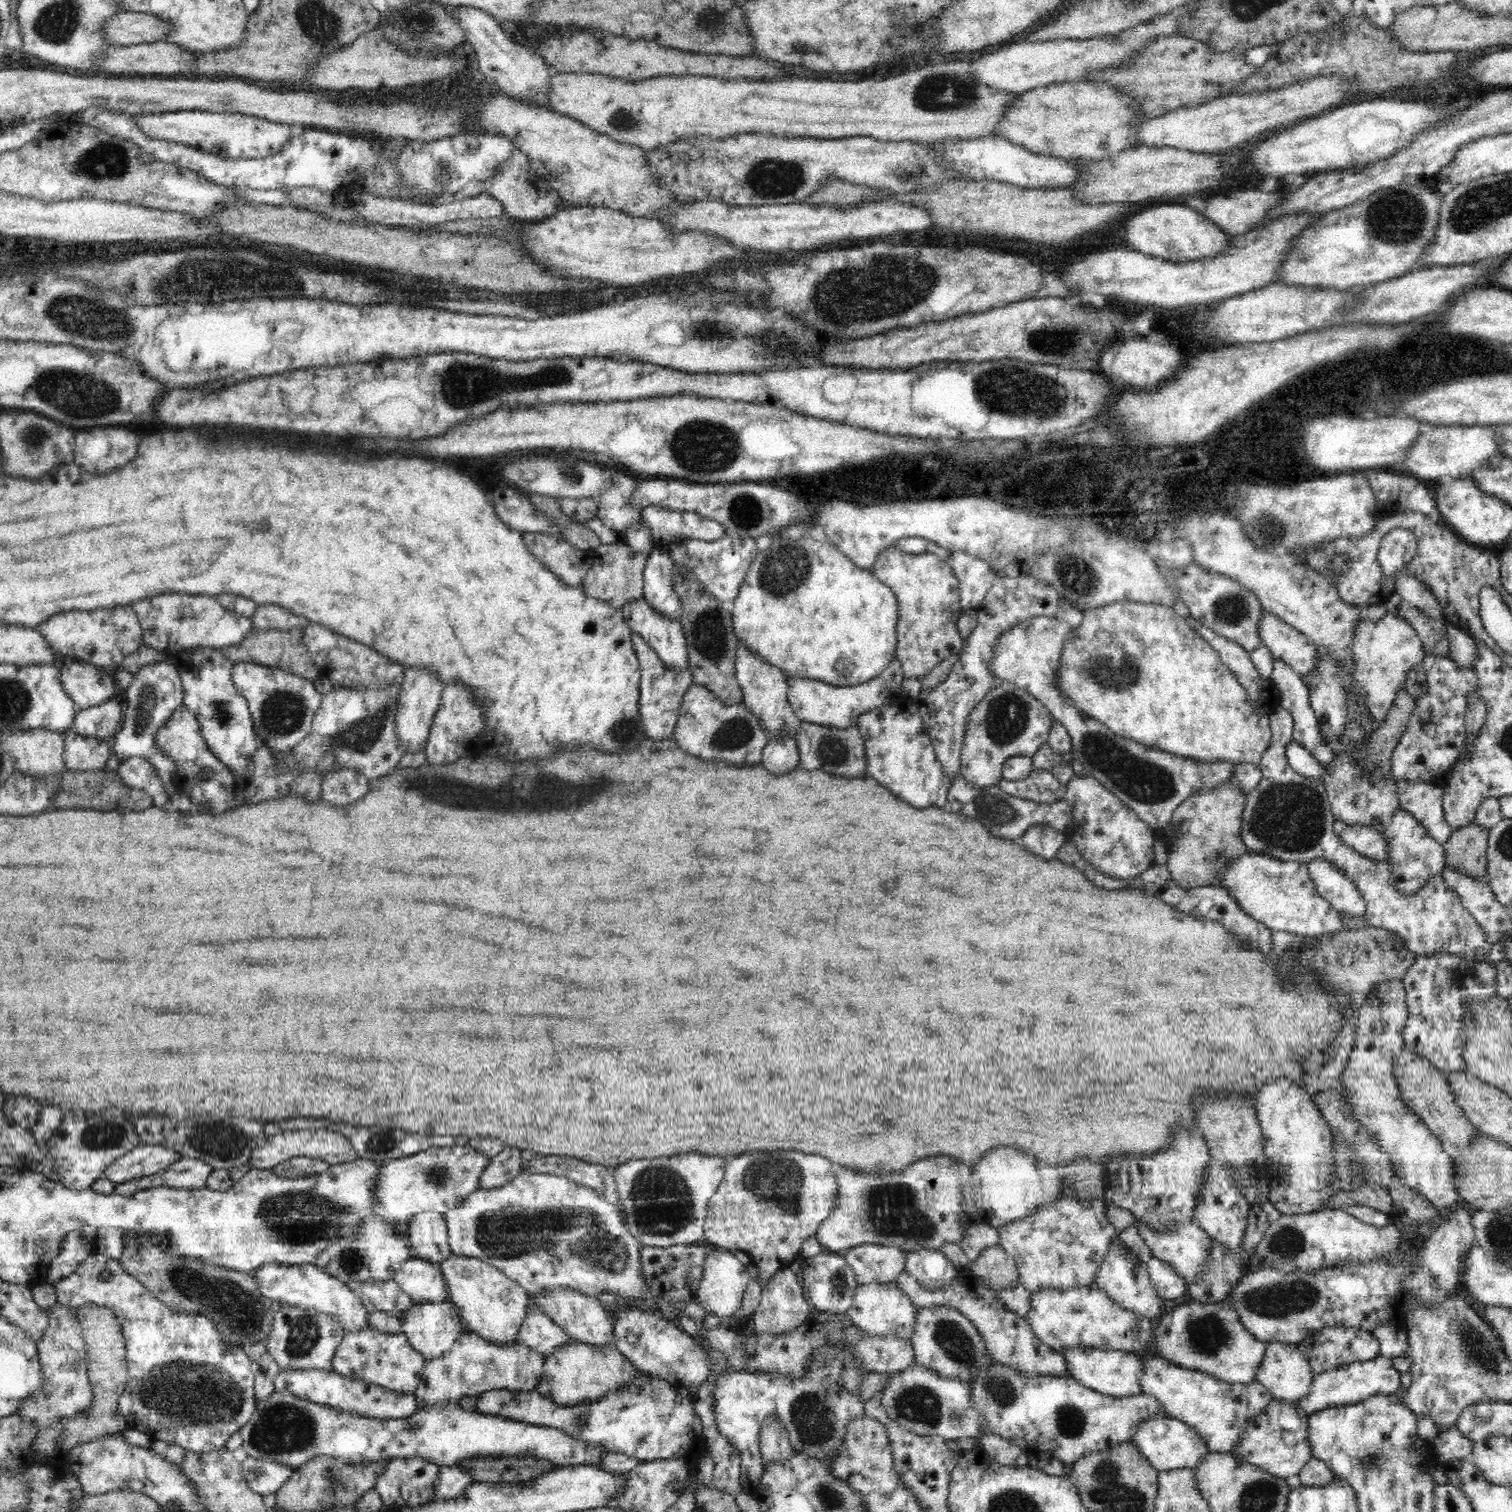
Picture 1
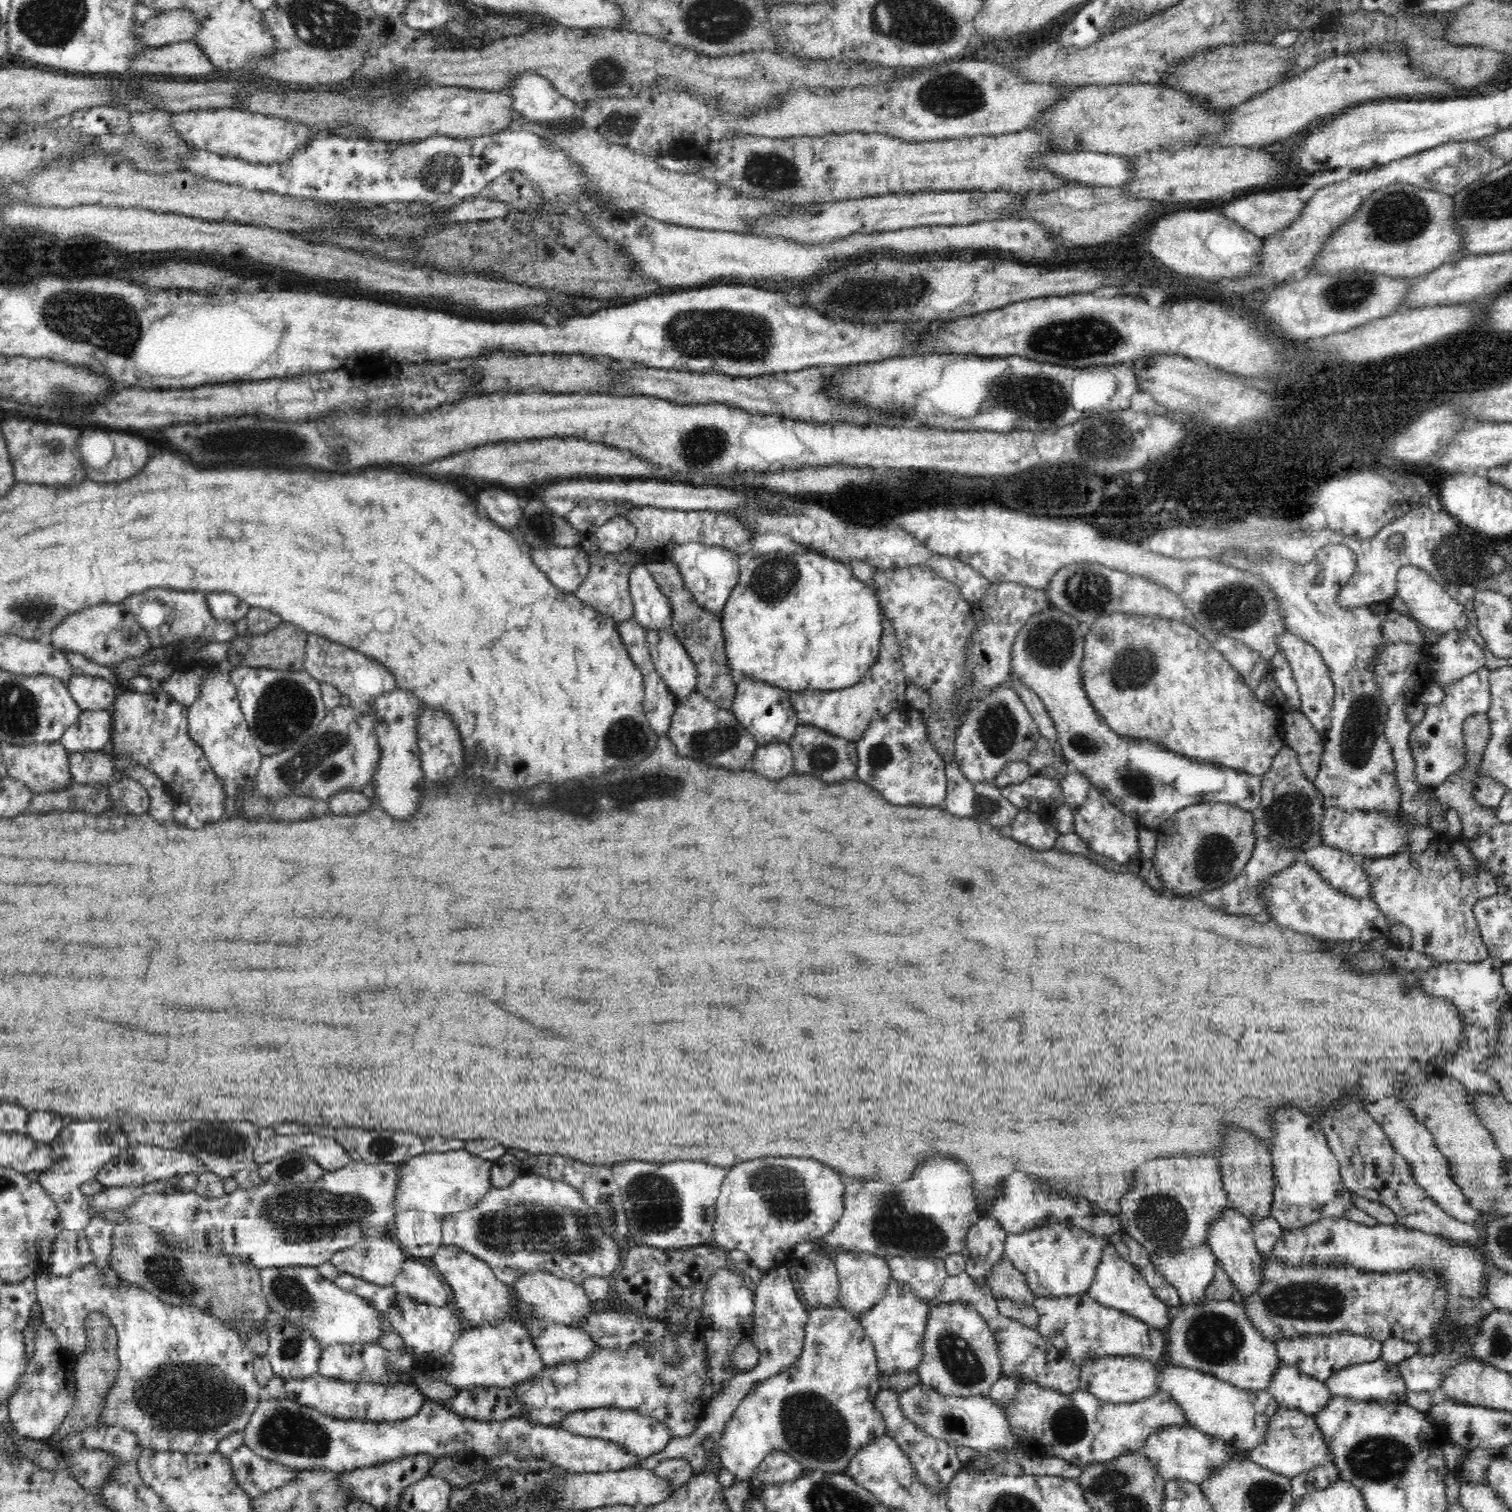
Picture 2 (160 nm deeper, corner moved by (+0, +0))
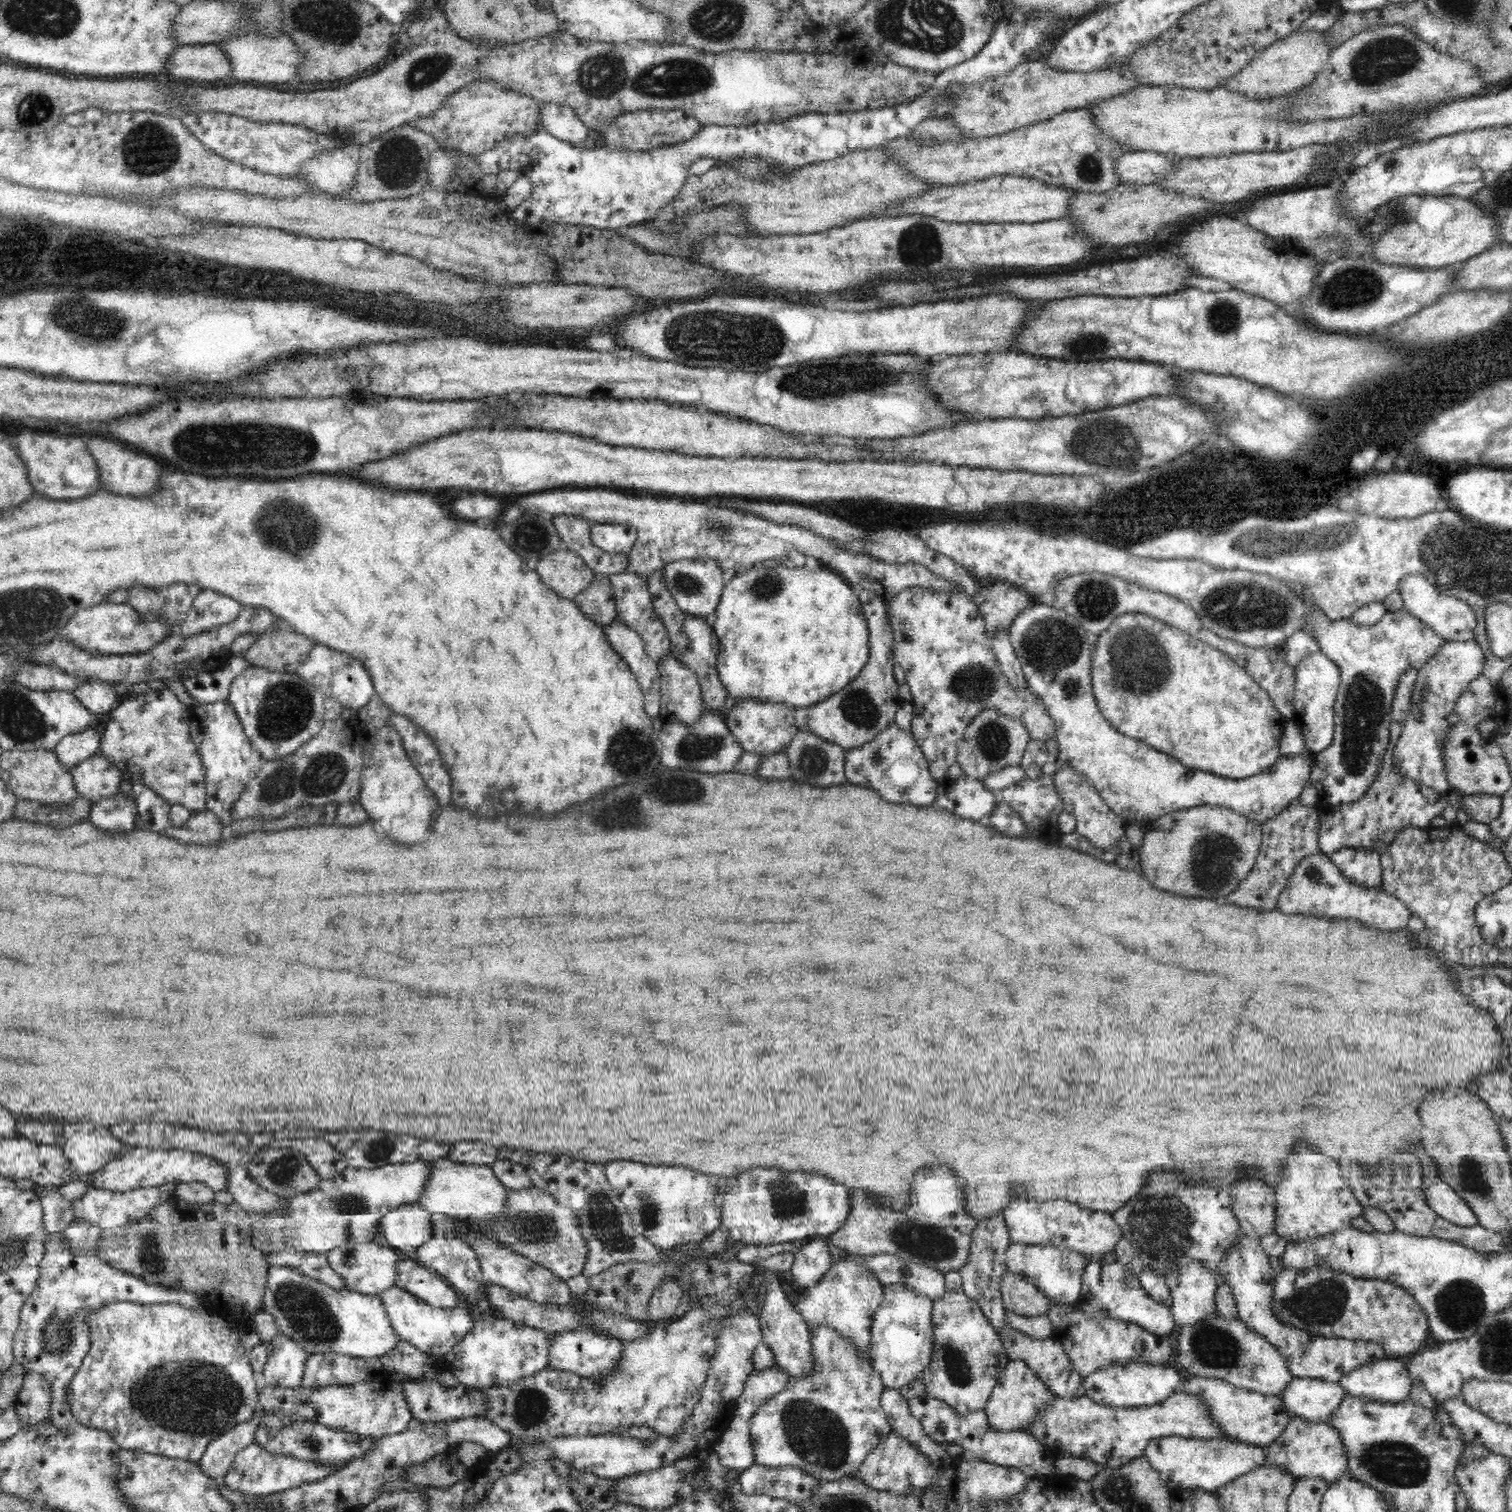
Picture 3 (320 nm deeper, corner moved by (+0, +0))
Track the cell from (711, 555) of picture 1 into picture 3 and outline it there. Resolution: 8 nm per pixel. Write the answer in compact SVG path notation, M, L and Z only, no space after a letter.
M684 559L669 562L662 568L666 587L668 587L668 591L674 597L676 605L684 613L696 618L697 621L711 619L713 613L716 612L716 604L718 604L722 588L724 588L724 584L722 584L722 580L724 580L722 569L716 566L718 566L716 561Z

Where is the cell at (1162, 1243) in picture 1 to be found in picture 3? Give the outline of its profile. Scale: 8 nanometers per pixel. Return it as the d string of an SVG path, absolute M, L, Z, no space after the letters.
M1196 1261L1184 1272L1170 1271L1165 1277L1171 1290L1170 1310L1178 1327L1196 1324L1216 1314L1216 1289L1220 1281L1214 1271Z

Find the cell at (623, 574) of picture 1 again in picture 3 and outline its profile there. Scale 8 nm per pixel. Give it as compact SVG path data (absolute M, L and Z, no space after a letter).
M596 575L592 586L579 592L573 601L578 605L580 612L598 626L604 627L616 619L616 602L612 600L612 589L608 585L606 575Z

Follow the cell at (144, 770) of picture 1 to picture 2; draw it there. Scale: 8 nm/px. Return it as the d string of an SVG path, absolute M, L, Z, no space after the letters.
M124 776L121 781L114 782L108 788L110 812L124 812L124 814L144 814L148 810L148 793L140 783Z

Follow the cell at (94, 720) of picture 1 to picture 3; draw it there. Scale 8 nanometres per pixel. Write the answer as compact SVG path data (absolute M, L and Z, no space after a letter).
M94 715L94 724L91 729L80 734L64 737L55 747L55 754L60 764L70 771L80 762L98 752L101 744L103 720Z

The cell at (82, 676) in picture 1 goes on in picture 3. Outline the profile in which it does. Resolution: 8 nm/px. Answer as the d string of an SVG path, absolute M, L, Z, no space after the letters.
M81 683L80 688L73 694L90 713L98 715L103 721L117 708L117 691L110 683Z

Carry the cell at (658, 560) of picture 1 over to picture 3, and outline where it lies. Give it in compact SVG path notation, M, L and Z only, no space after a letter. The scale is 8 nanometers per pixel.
M618 573L606 575L608 585L612 589L612 600L616 602L616 621L624 623L644 639L644 651L652 661L659 662L665 659L670 650L670 639L664 623L660 622L653 607L652 597L649 593L649 585L644 579L636 576L636 573Z

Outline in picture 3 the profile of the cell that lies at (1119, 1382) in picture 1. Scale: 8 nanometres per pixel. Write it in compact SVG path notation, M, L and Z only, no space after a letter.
M1134 1363L1129 1365L1103 1366L1100 1370L1090 1374L1083 1382L1086 1395L1094 1402L1109 1407L1141 1407L1152 1406L1164 1402L1172 1394L1185 1392L1185 1381L1182 1374L1168 1364L1150 1365Z

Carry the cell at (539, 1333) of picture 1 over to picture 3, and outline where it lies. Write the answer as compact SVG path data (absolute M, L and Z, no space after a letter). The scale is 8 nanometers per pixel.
M580 1328L552 1335L549 1368L574 1373L590 1381L601 1381L611 1375L623 1357L625 1343L604 1333Z

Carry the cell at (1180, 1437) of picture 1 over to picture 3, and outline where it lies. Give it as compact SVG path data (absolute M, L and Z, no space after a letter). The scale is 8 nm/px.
M1181 1436L1158 1438L1147 1445L1143 1456L1159 1472L1170 1491L1200 1488L1212 1493L1231 1480L1268 1465L1264 1447L1230 1438L1210 1442Z

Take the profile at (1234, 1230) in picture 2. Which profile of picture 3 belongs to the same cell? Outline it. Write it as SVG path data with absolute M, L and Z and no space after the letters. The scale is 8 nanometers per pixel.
M1244 1235L1223 1258L1219 1270L1230 1285L1237 1303L1238 1318L1253 1333L1268 1339L1283 1355L1289 1364L1291 1373L1296 1378L1311 1378L1328 1382L1339 1380L1361 1366L1387 1358L1379 1344L1368 1341L1351 1341L1343 1338L1313 1336L1307 1330L1298 1329L1287 1322L1282 1322L1273 1311L1274 1285L1277 1264L1263 1249L1260 1242Z

